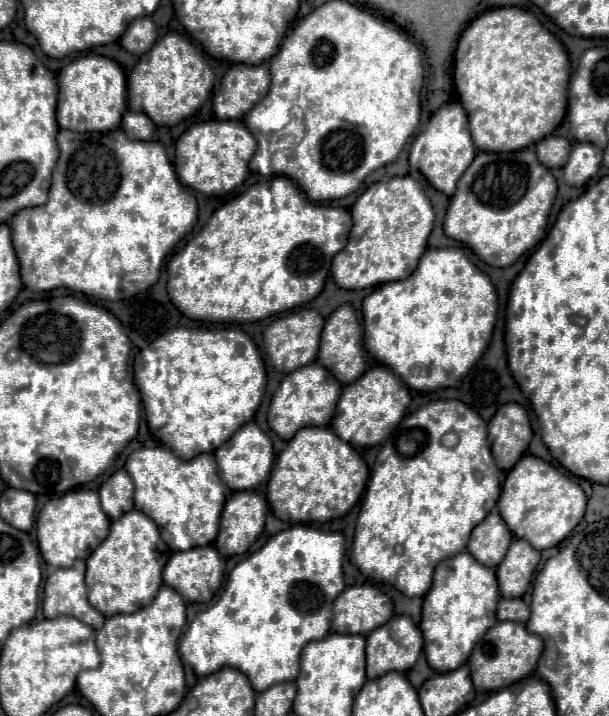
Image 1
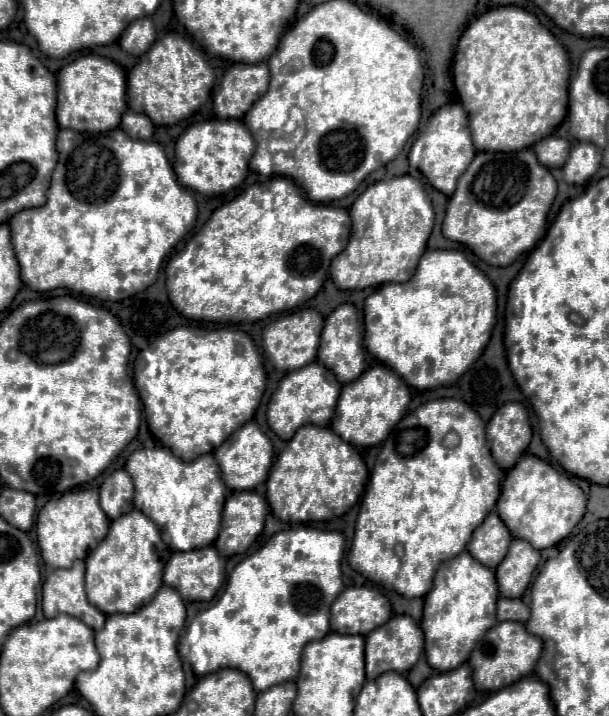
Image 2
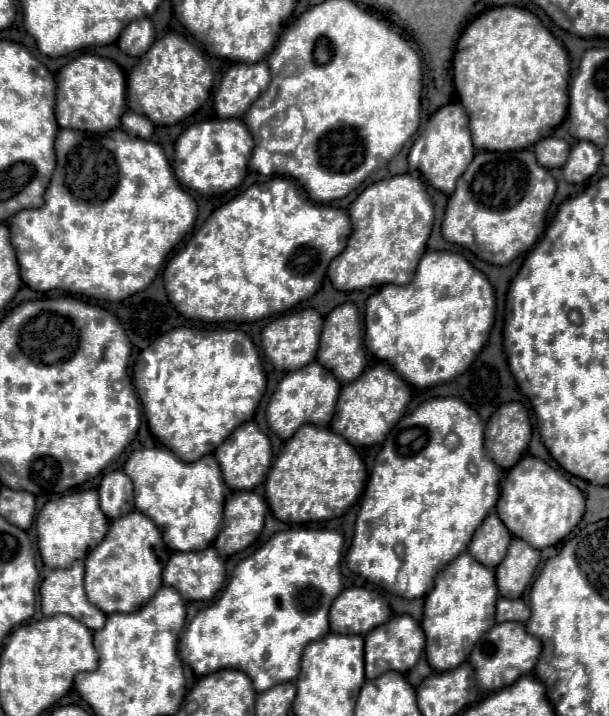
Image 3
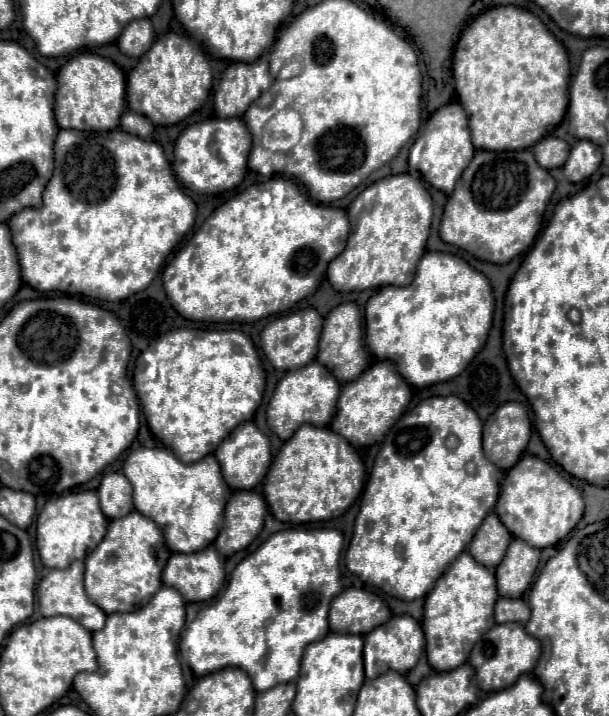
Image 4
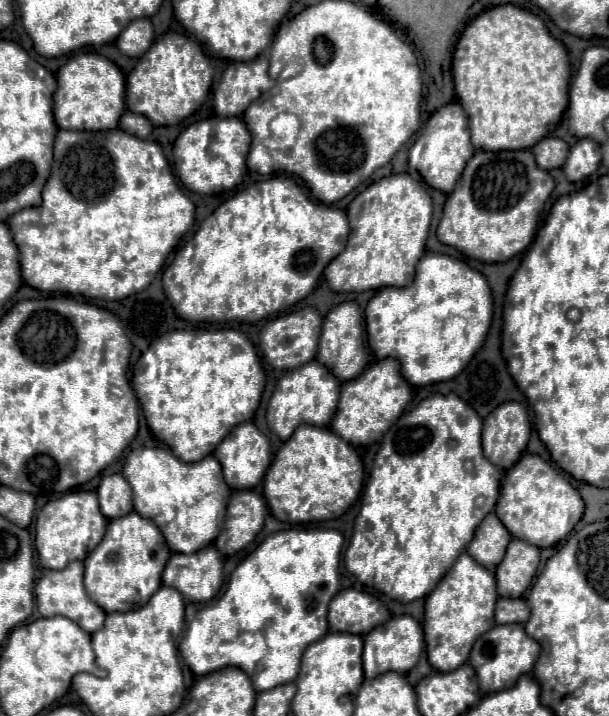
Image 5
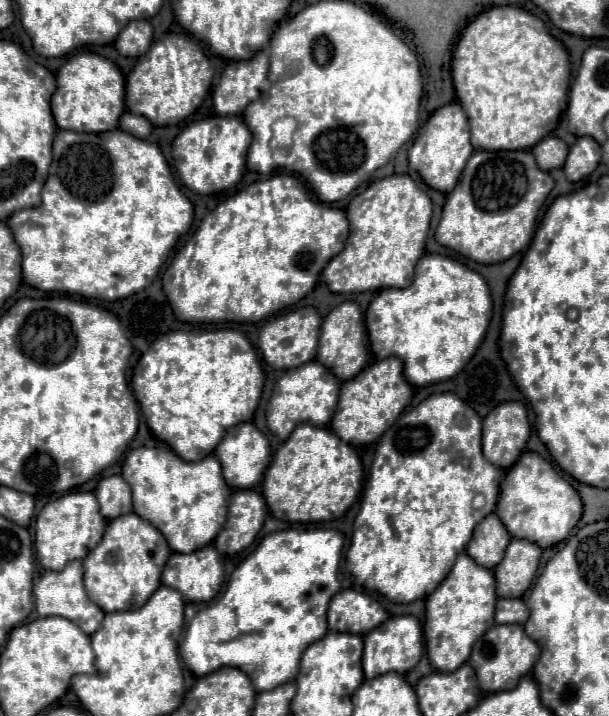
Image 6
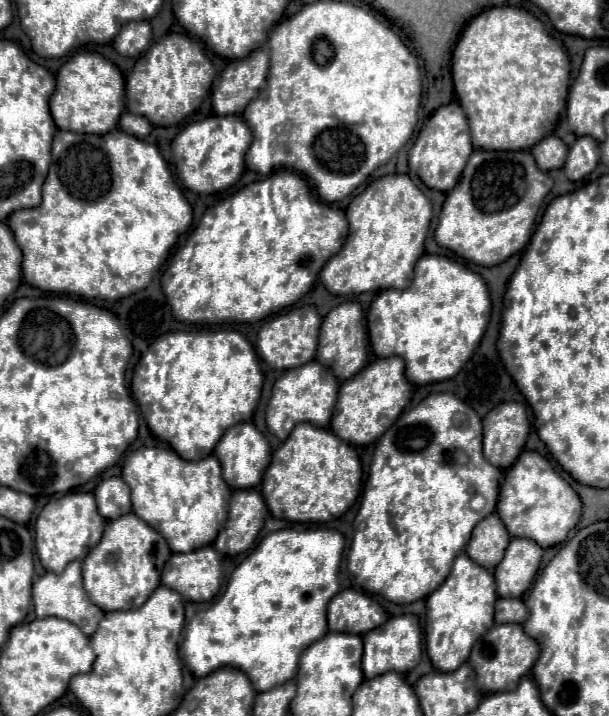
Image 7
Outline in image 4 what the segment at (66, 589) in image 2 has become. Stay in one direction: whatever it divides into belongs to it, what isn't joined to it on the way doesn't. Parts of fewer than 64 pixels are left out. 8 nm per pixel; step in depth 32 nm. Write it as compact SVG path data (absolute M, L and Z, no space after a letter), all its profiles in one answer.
M80 560L72 562L64 570L50 570L40 580L40 584L38 584L38 606L40 606L42 616L62 614L62 616L68 616L72 620L80 620L80 624L90 632L104 628L106 614L94 602L90 602L90 598L84 592L84 562L80 562Z

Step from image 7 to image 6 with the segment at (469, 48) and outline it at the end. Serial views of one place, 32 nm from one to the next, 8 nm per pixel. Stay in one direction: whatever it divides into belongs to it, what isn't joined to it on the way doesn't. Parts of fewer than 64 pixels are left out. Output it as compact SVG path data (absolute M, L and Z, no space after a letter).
M494 6L478 14L468 28L462 32L454 48L452 58L452 80L456 96L464 112L468 114L472 146L478 150L526 150L548 136L560 114L568 106L570 86L570 62L562 42L554 40L540 18L516 8L516 6Z

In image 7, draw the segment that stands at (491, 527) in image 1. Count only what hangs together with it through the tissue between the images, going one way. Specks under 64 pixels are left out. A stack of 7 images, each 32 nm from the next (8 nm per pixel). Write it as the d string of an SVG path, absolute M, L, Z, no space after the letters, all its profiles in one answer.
M496 514L486 516L472 530L472 538L466 546L466 554L480 564L482 568L494 570L496 564L504 558L506 546L510 542L510 534L504 528L502 520Z

